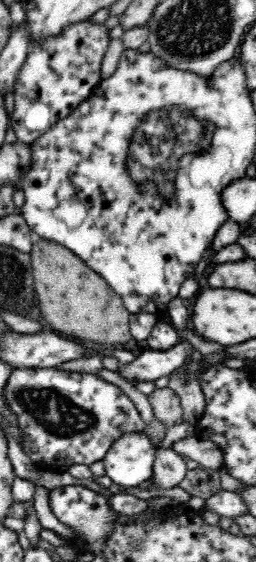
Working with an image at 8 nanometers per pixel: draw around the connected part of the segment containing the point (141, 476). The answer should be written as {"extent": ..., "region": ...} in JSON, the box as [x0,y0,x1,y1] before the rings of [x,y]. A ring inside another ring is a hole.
{"extent":[101,432,157,487],"region":[[[142,432],[124,433],[113,442],[101,461],[105,475],[122,487],[139,487],[152,479],[157,449]]]}

